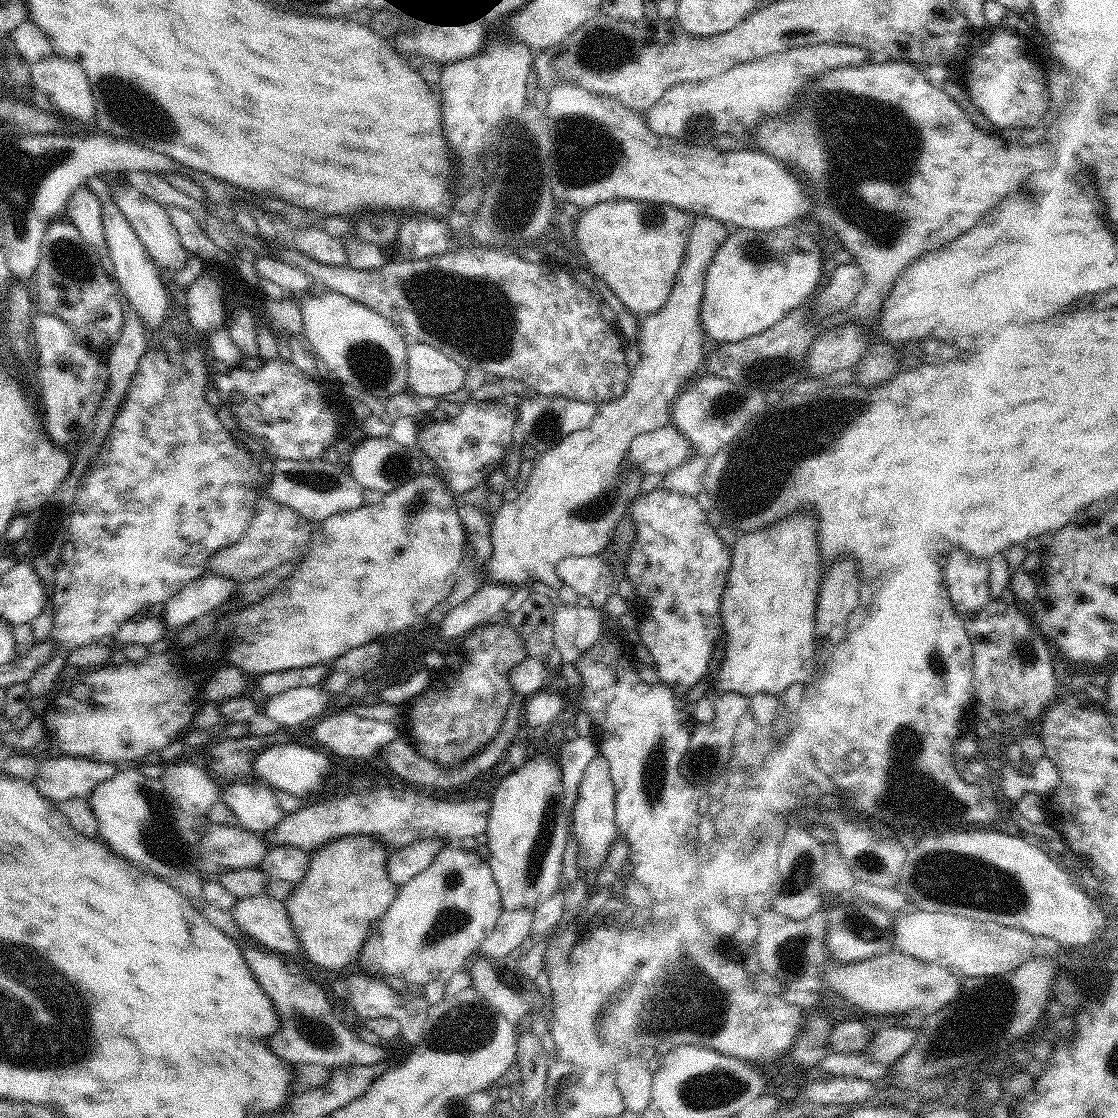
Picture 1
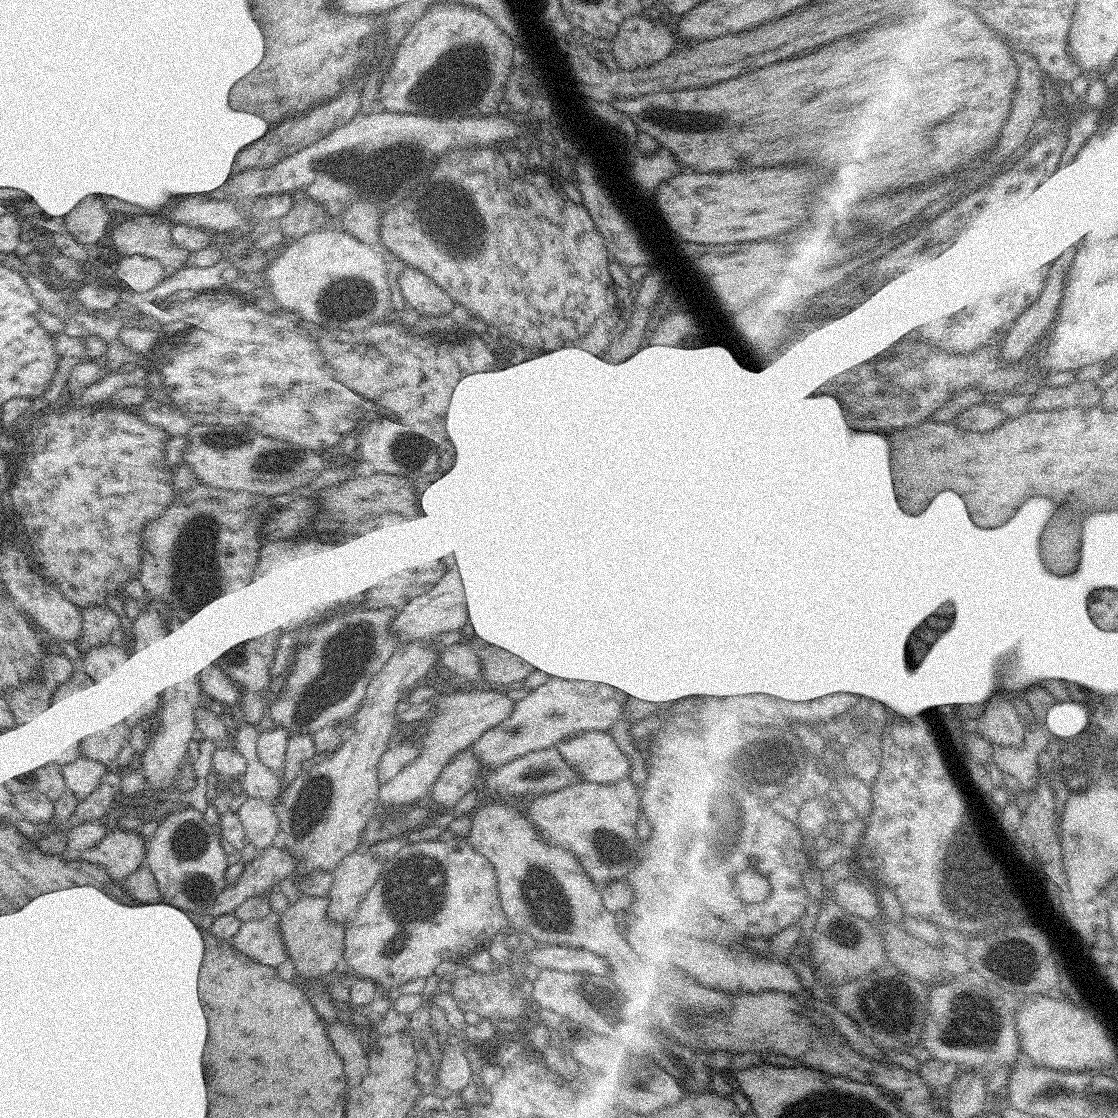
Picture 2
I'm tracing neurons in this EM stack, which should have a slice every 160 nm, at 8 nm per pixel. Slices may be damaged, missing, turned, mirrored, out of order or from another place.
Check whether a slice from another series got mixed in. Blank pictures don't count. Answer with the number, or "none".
none

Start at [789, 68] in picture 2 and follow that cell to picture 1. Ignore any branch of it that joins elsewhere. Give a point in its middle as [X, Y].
[908, 178]

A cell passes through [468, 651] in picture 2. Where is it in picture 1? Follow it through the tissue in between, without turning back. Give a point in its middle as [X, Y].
[530, 675]

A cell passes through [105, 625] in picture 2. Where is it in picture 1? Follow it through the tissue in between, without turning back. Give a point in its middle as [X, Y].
[21, 669]

